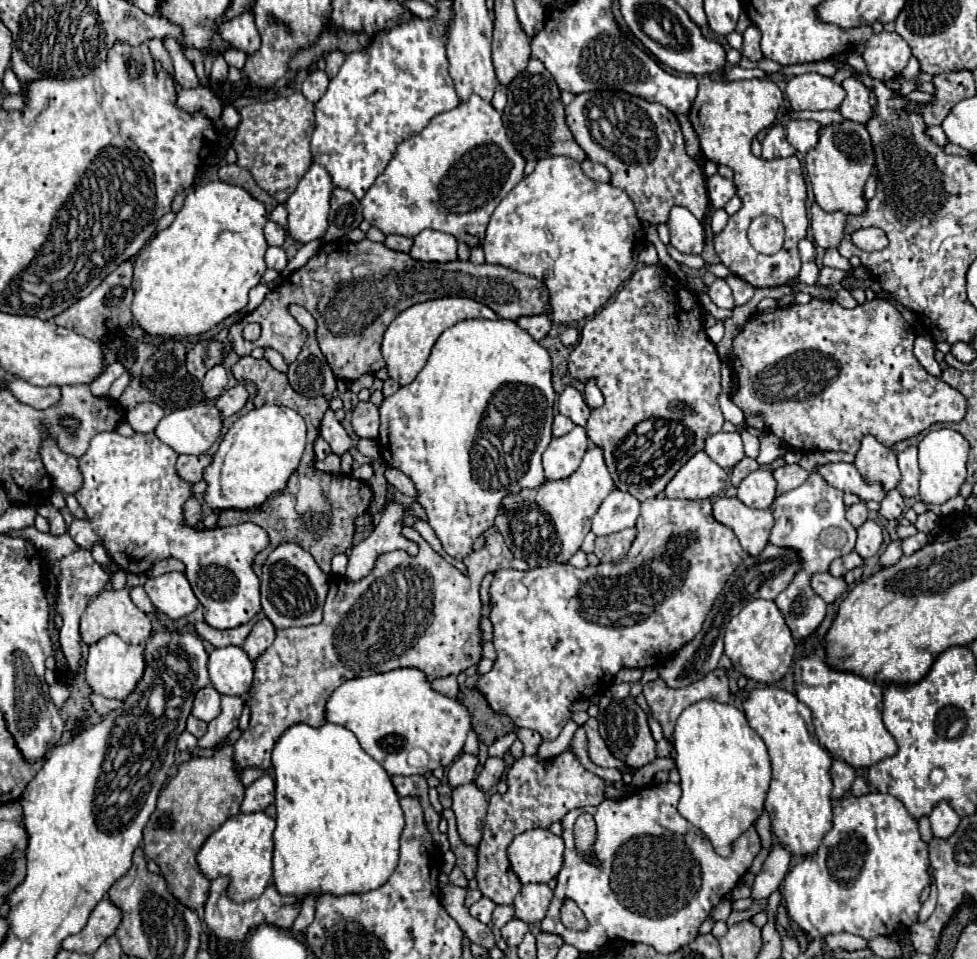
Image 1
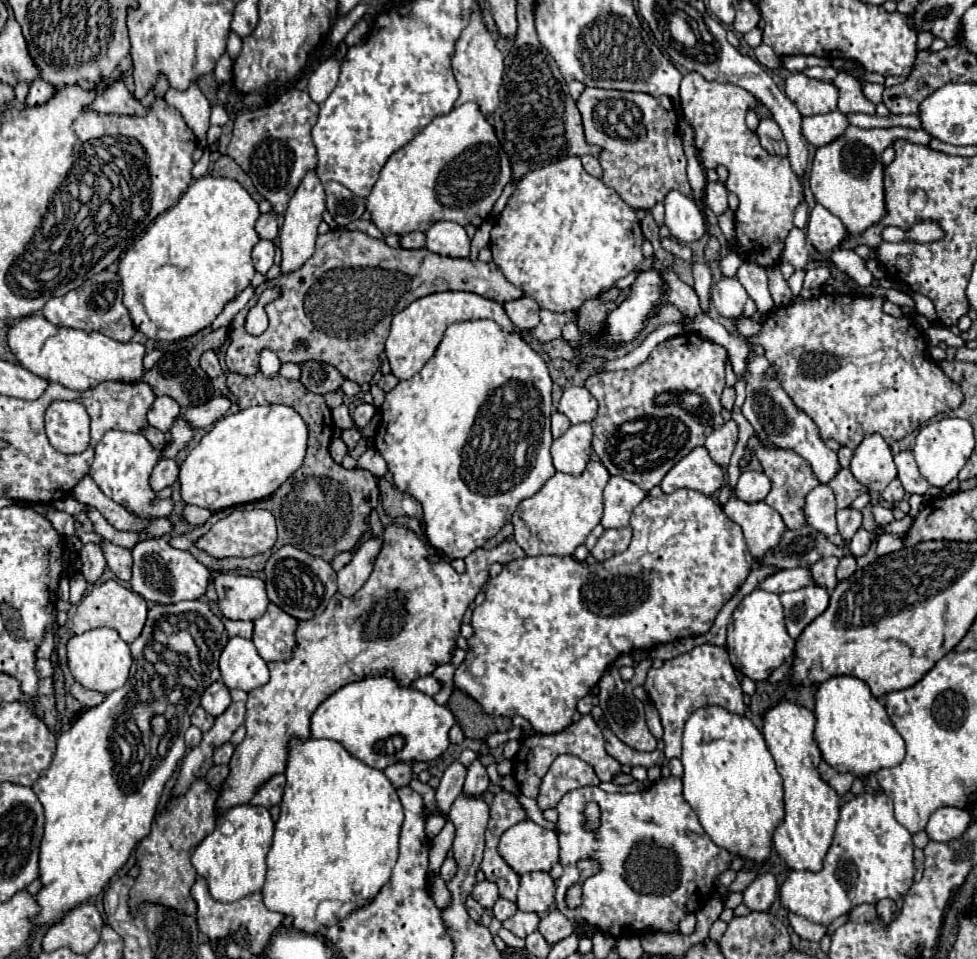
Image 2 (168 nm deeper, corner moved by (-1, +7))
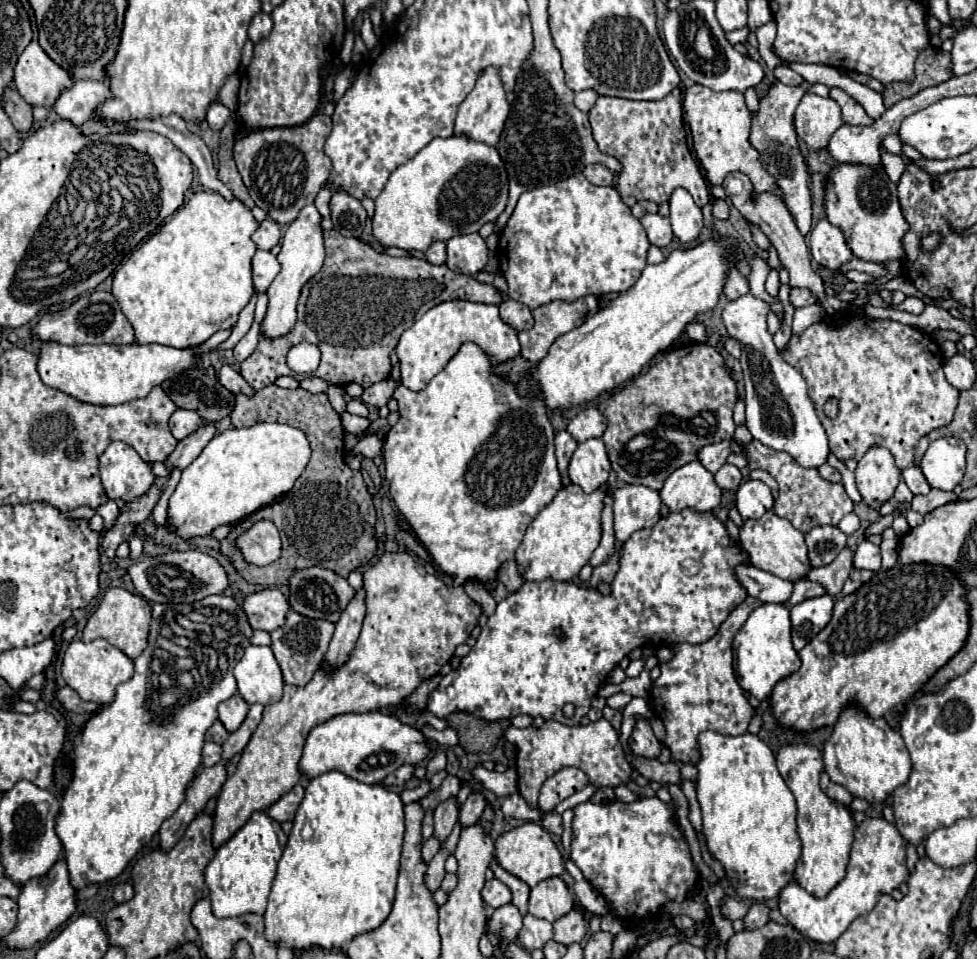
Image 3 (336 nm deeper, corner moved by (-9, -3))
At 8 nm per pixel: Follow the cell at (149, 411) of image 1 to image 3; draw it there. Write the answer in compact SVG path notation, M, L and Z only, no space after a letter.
M177 409L169 421L169 429L171 429L173 437L179 441L185 439L187 435L195 433L201 425L205 425L205 421L195 411L187 411L187 409Z

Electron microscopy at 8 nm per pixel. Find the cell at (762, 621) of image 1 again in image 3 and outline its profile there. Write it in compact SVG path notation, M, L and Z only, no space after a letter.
M763 603L757 607L737 635L737 679L739 685L759 701L769 697L775 683L795 673L801 665L801 659L791 643L791 621L789 609L779 603Z

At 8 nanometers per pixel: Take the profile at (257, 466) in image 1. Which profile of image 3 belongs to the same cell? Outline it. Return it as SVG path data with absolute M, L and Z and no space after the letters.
M257 423L247 429L227 429L223 433L217 433L203 449L203 453L189 467L183 469L181 479L169 497L167 523L169 527L173 527L173 535L181 539L207 537L211 535L213 529L227 523L237 523L247 515L255 513L257 509L273 503L293 487L295 479L307 467L309 457L311 457L311 447L305 433L289 425Z

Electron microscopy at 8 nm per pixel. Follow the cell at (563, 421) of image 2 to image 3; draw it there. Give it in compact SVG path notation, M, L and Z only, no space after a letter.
M559 431L555 435L555 457L557 457L557 469L561 473L563 485L571 483L567 477L567 467L569 467L569 459L571 459L575 447L577 447L577 441L567 431Z

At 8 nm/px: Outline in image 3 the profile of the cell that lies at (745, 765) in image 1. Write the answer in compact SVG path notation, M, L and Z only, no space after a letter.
M705 731L699 735L699 747L701 761L697 763L697 801L703 813L703 835L709 853L723 865L737 897L757 903L769 901L777 897L779 891L793 879L797 859L801 857L801 839L797 835L797 807L793 793L779 775L771 749L757 735L743 733L737 737L729 737Z

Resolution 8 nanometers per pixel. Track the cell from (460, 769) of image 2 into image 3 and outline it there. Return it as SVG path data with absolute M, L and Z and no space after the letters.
M447 799L447 801L443 801L443 803L437 805L435 815L433 815L433 819L435 819L433 837L439 843L445 843L445 839L453 831L455 823L457 823L457 815L459 815L459 807L457 807L457 801L455 799Z

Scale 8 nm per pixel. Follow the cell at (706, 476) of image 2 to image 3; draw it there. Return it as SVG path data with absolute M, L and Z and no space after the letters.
M691 461L665 479L659 497L671 513L683 509L705 513L719 507L721 489L717 487L713 473L709 473L699 461Z

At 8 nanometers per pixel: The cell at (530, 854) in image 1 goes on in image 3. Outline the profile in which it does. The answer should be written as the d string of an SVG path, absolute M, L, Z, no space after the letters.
M525 823L521 827L515 827L495 839L495 857L497 863L509 871L511 875L517 875L521 881L525 881L529 887L535 887L539 881L563 875L565 865L559 849L555 847L549 831L545 831L537 823Z

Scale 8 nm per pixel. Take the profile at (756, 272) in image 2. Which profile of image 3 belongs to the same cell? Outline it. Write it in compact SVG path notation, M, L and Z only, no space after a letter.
M735 275L735 277L731 277L731 279L727 281L727 285L725 285L725 291L723 291L723 293L727 295L727 299L729 299L729 301L739 299L741 295L749 293L749 283L747 283L741 275Z

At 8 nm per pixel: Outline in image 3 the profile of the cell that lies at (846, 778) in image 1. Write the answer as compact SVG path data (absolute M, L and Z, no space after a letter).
M825 771L821 773L821 789L825 791L825 795L829 795L829 799L833 799L833 801L837 801L837 803L841 803L845 807L849 807L851 801L853 801L851 793L845 787L833 783Z

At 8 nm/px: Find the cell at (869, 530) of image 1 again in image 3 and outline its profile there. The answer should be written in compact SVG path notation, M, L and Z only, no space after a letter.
M865 539L857 547L857 551L853 555L853 567L857 567L857 569L869 569L869 571L879 571L881 569L881 553L879 553L879 547Z

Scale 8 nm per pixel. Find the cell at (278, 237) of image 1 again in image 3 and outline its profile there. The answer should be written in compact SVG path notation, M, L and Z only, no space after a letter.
M265 219L265 221L259 223L259 227L257 227L257 231L253 233L251 239L255 241L257 249L265 249L265 251L269 251L269 249L271 249L273 245L277 245L279 239L281 239L279 225L277 225L273 219Z

